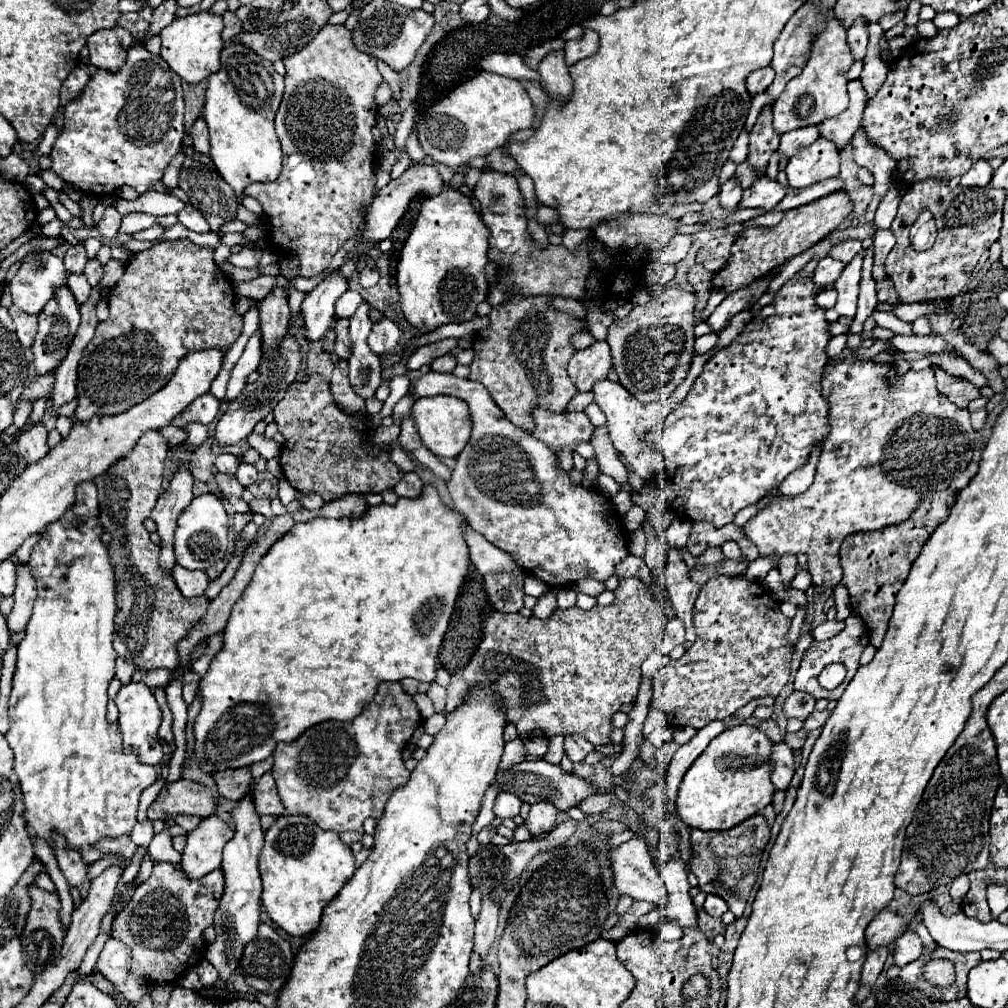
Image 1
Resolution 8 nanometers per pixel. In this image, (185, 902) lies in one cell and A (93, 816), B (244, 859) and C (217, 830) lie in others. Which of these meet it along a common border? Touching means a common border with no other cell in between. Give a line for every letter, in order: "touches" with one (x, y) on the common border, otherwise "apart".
A: apart
B: touches (221, 895)
C: touches (195, 878)

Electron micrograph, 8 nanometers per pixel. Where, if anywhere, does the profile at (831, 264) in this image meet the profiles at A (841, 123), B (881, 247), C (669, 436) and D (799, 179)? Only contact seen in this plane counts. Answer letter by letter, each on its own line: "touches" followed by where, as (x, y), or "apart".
A: apart
B: apart
C: touches (815, 283)
D: apart

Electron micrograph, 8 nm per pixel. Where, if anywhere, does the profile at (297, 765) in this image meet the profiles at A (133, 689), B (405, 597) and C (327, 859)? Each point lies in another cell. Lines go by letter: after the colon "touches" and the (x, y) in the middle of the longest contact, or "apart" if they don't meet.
A: apart
B: touches (335, 719)
C: touches (320, 826)

